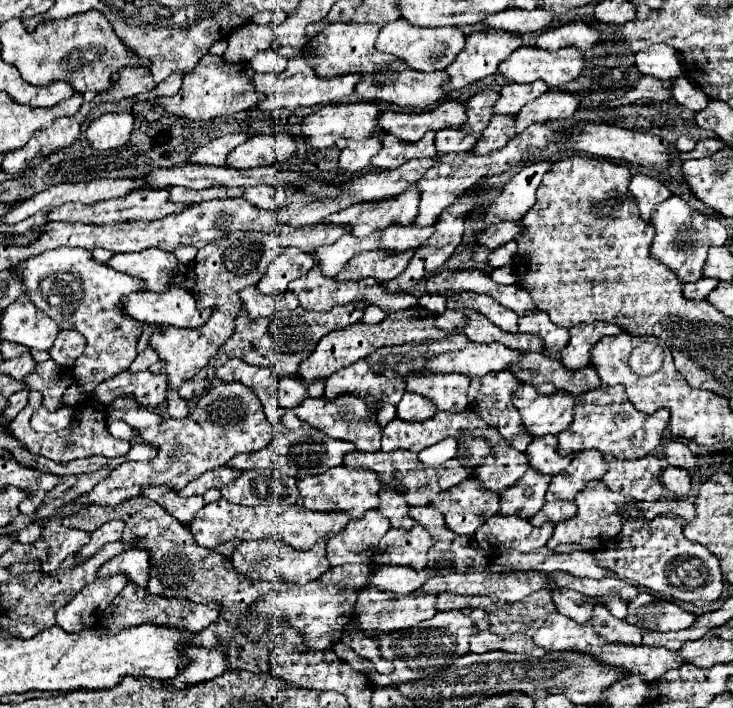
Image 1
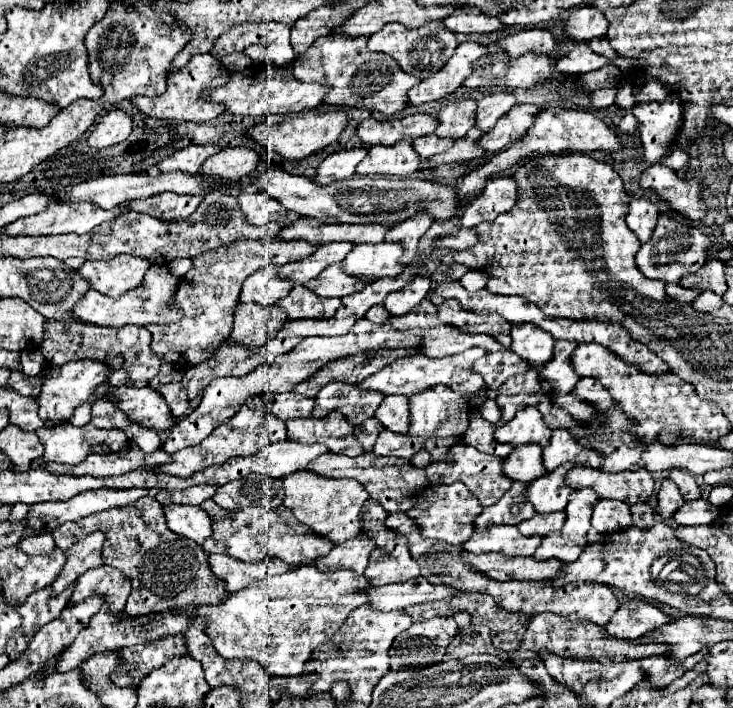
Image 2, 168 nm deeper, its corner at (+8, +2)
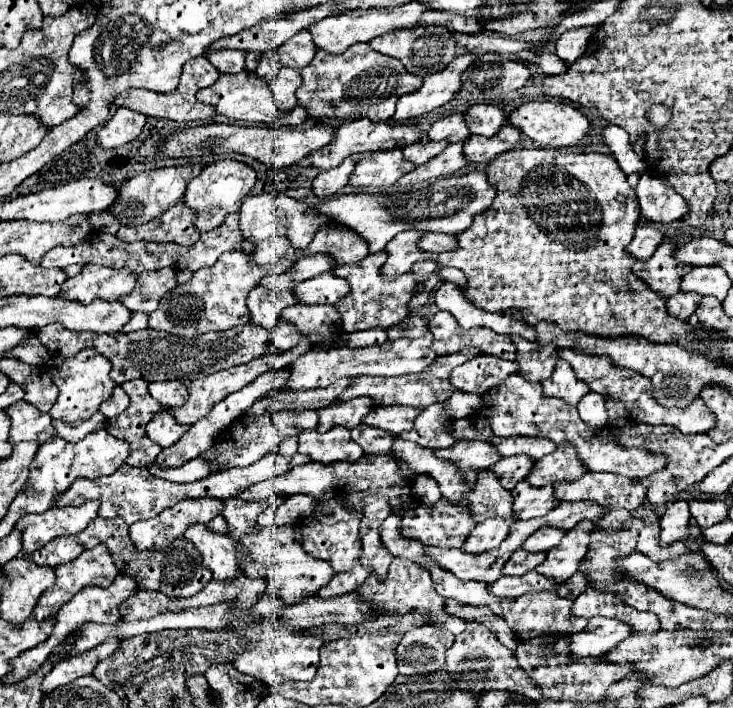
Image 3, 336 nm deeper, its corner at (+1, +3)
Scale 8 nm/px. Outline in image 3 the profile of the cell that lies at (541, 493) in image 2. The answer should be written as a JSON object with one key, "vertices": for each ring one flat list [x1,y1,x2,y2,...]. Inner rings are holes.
{"vertices":[[526,481,514,485,512,499,514,499,514,515,518,519,542,517,544,513,552,511,558,505,558,501,552,495,552,485,534,489]]}

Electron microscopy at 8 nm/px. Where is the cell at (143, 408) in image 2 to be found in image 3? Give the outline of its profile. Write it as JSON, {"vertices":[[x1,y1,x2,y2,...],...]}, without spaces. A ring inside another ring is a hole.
{"vertices":[[162,411,160,415,156,415,156,417,148,423,146,431,148,431,148,437,150,437,154,443,158,443,162,449,166,449,168,445,174,445,174,443,188,431,188,427,178,425,176,419,174,419,170,413]]}

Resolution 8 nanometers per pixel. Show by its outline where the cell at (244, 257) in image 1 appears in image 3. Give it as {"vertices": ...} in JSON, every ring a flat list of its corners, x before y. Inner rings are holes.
{"vertices":[[228,251,212,267,196,271,188,283,178,285,172,289,172,293,166,293,160,301,160,307,150,313,150,327,180,337,198,337,208,331,226,331,238,325,246,325,250,321,246,297,252,287,256,287,270,273,286,273,288,267,292,267,292,261,288,259,256,267,250,265,250,255,242,251]]}

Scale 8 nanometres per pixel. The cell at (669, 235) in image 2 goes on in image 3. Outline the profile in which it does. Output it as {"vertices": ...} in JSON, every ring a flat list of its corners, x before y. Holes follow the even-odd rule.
{"vertices":[[668,239,662,241,662,245,656,249,656,253,650,257,650,261,636,261,632,265,632,271,638,279,642,279,654,293,660,293,660,297,668,299,672,293,680,291,682,277,692,269,684,267,674,259,674,249]]}

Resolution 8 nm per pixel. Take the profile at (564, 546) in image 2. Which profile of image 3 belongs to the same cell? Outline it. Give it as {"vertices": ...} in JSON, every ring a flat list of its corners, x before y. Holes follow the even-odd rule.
{"vertices":[[592,521,578,523,572,531,568,531,562,537,556,549,550,549,546,553,546,561,538,565,536,571,546,579,552,579,558,583,564,583,568,577,572,577,578,571,578,565,588,551,592,527,594,527]]}

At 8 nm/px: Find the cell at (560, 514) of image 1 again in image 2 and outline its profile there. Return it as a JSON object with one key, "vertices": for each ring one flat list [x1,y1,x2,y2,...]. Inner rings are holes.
{"vertices":[[557,512,557,514,535,514,527,522,521,522,521,526,517,528,523,536,533,536,533,534,547,536,555,530,561,530,563,524,565,524,565,512]]}

